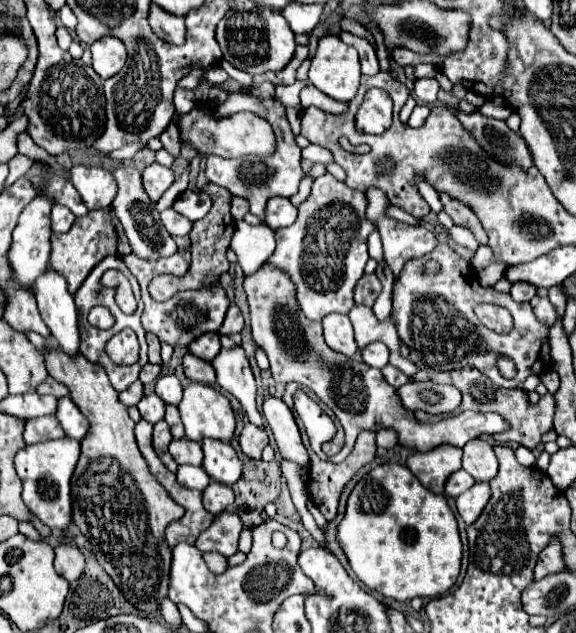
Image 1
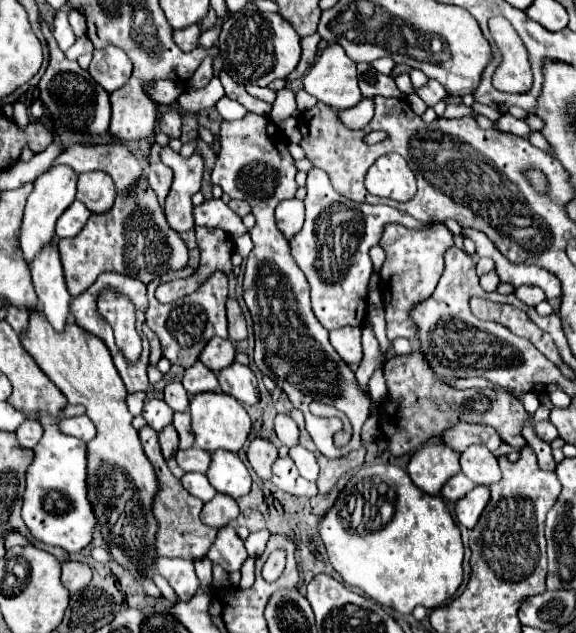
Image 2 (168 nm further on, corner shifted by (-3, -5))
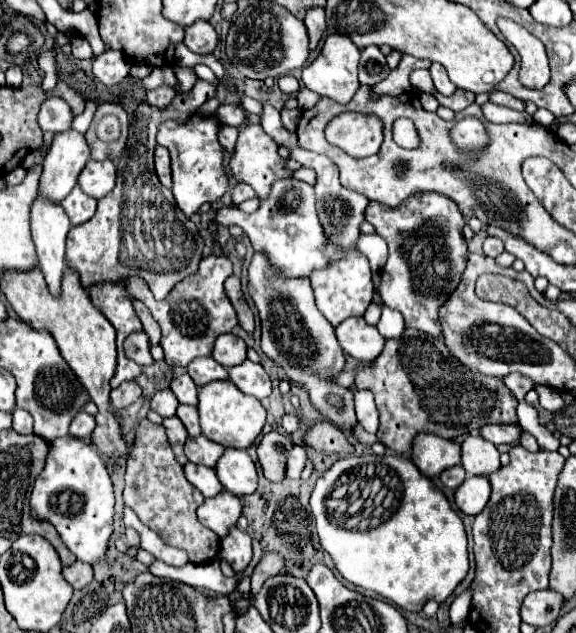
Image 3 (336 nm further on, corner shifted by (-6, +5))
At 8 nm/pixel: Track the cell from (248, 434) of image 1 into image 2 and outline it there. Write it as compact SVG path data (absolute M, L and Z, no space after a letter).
M256 438L250 442L248 462L262 480L272 478L272 464L276 462L276 458L278 458L278 448L272 442L262 440L262 438Z

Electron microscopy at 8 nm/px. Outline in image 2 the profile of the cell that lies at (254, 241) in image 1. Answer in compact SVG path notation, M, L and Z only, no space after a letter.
M244 234L244 236L240 236L240 238L236 238L236 240L234 240L234 252L236 252L236 254L240 254L242 258L248 258L250 250L252 250L250 234Z

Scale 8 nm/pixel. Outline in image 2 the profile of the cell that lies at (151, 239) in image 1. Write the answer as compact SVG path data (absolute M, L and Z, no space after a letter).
M122 142L72 144L62 156L58 156L53 166L60 162L78 170L78 174L90 172L90 170L108 172L118 192L128 192L132 184L142 176L142 164Z

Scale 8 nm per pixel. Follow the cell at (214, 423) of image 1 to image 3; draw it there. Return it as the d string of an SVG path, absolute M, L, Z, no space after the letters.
M229 380L203 386L199 390L197 408L203 434L225 448L247 448L255 442L255 438L261 434L265 426L265 408L261 406L261 402L253 396L239 392L239 388Z

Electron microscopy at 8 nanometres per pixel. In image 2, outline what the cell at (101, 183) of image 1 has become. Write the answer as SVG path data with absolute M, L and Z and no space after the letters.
M84 172L78 178L76 198L86 204L94 214L102 214L112 208L116 198L116 186L106 172Z

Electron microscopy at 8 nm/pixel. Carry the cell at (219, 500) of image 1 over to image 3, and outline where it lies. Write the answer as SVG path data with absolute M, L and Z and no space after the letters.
M223 490L217 496L205 500L199 506L197 516L203 526L211 528L219 538L223 538L241 516L241 500L235 494Z

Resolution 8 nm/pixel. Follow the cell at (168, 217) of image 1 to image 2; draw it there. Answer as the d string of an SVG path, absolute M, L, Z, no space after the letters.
M164 146L160 152L160 160L174 170L174 182L172 182L170 194L164 204L168 224L178 234L188 232L194 228L192 196L202 188L204 158L200 154L192 154L190 158L182 158L170 146Z

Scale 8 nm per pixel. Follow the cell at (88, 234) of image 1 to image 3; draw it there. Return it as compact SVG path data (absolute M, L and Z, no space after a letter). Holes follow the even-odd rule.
M199 80L197 90L189 98L175 98L173 104L165 110L153 108L147 102L137 104L131 118L127 148L117 164L117 186L109 196L97 202L97 212L91 220L81 226L73 226L67 236L67 264L79 274L83 288L103 280L119 280L129 276L139 276L147 282L149 290L157 300L163 300L167 292L185 276L197 270L203 252L203 240L197 232L197 226L187 218L175 204L171 190L163 188L155 176L153 168L153 150L157 146L155 134L159 124L165 120L183 122L191 112L195 112L205 100L213 98L217 88L209 82ZM125 214L125 228L123 228ZM143 224L143 226L141 226ZM143 228L143 238L135 238L135 230ZM123 232L131 232L131 248L123 246Z

